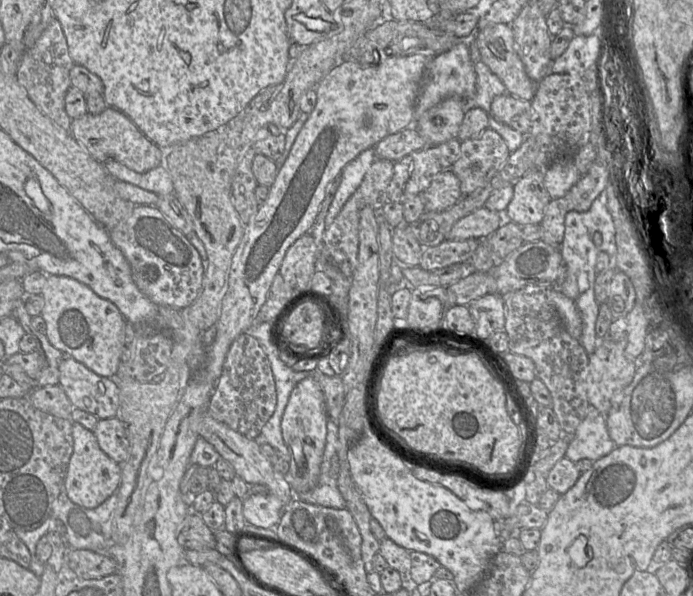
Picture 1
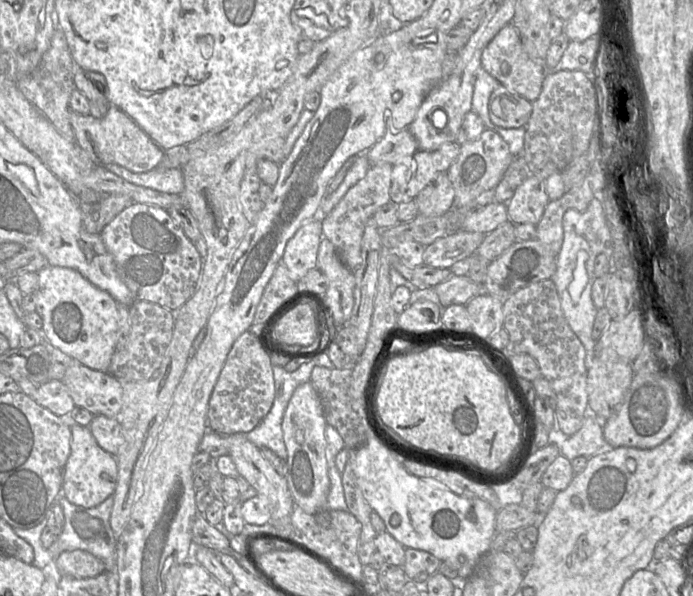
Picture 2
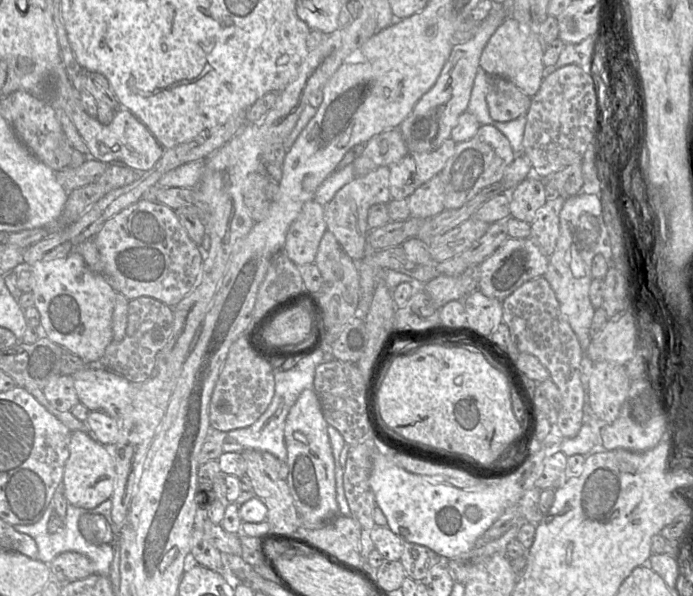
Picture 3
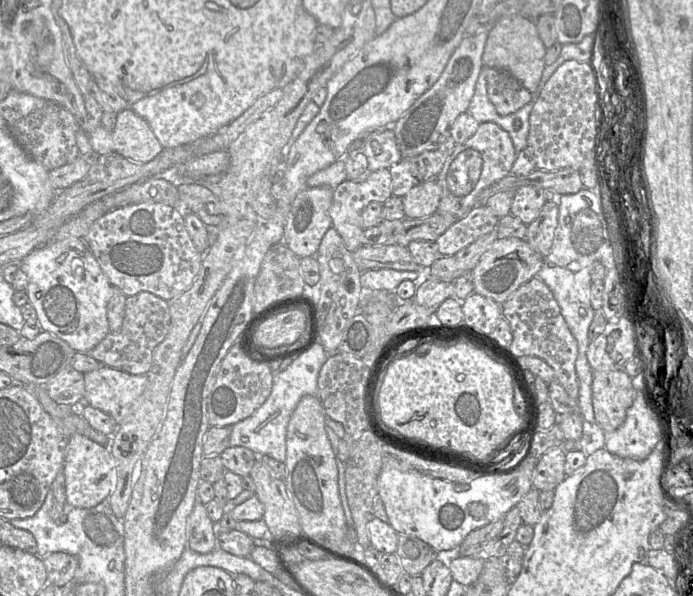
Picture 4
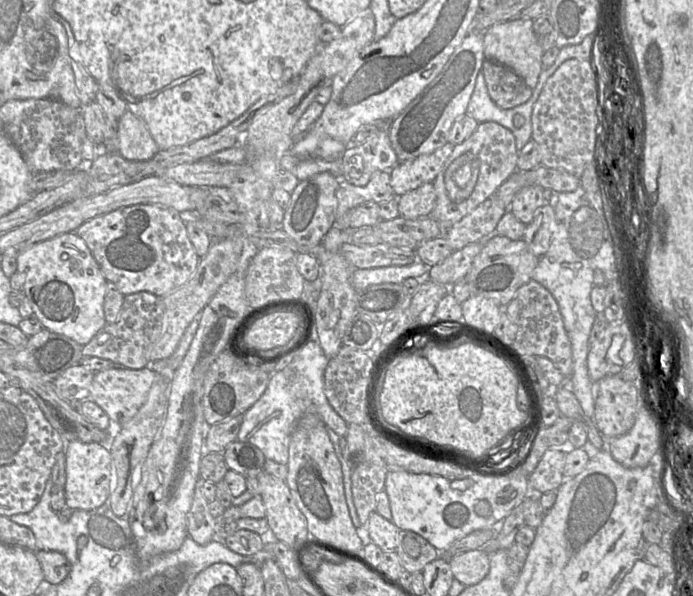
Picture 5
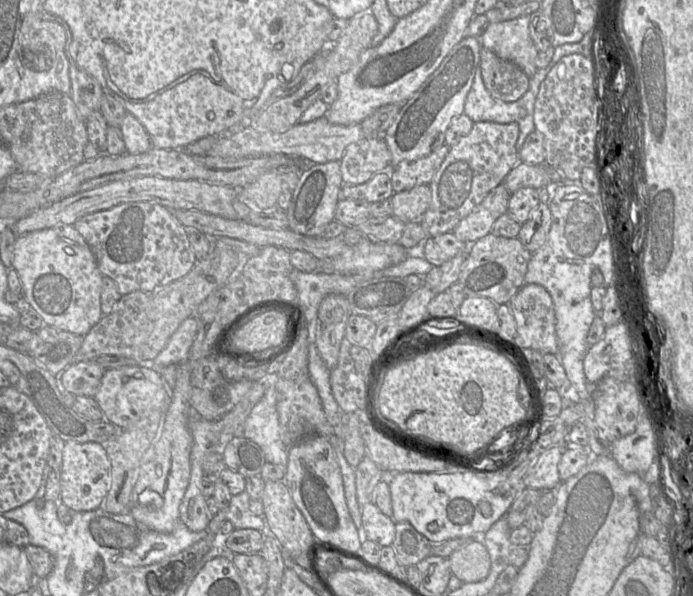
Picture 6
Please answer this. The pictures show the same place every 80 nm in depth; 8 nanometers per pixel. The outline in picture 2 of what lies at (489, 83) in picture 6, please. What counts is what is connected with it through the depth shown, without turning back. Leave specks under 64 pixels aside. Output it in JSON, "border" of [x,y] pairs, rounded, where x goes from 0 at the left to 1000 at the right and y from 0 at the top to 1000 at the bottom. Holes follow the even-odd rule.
{"border":[[[724,141],[706,166],[709,203],[724,215],[759,213],[768,191],[768,171],[737,154]]]}

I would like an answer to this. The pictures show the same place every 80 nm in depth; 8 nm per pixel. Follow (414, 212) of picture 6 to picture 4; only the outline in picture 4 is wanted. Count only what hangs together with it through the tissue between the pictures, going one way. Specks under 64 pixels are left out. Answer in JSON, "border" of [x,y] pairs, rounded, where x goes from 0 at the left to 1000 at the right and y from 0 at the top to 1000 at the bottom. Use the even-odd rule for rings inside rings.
{"border":[[[629,300],[596,314],[579,332],[584,364],[608,367],[628,359],[632,354],[636,327],[638,317]]]}

